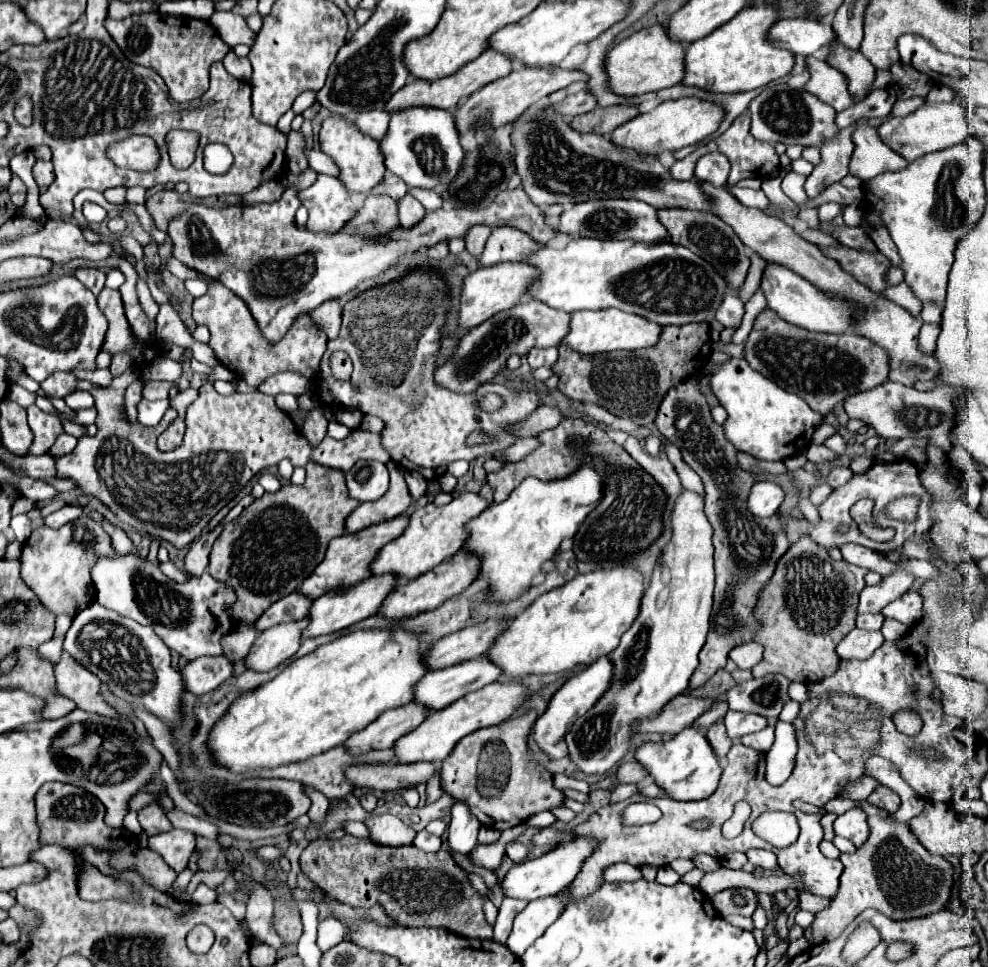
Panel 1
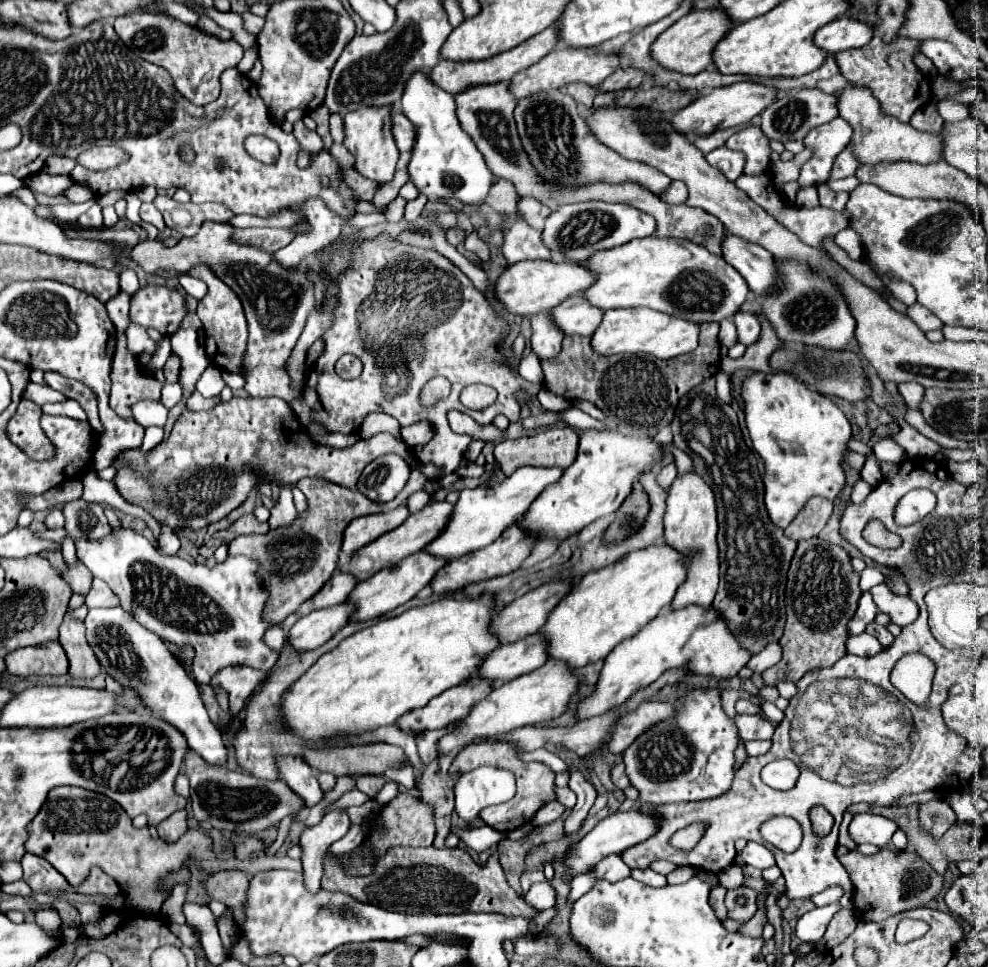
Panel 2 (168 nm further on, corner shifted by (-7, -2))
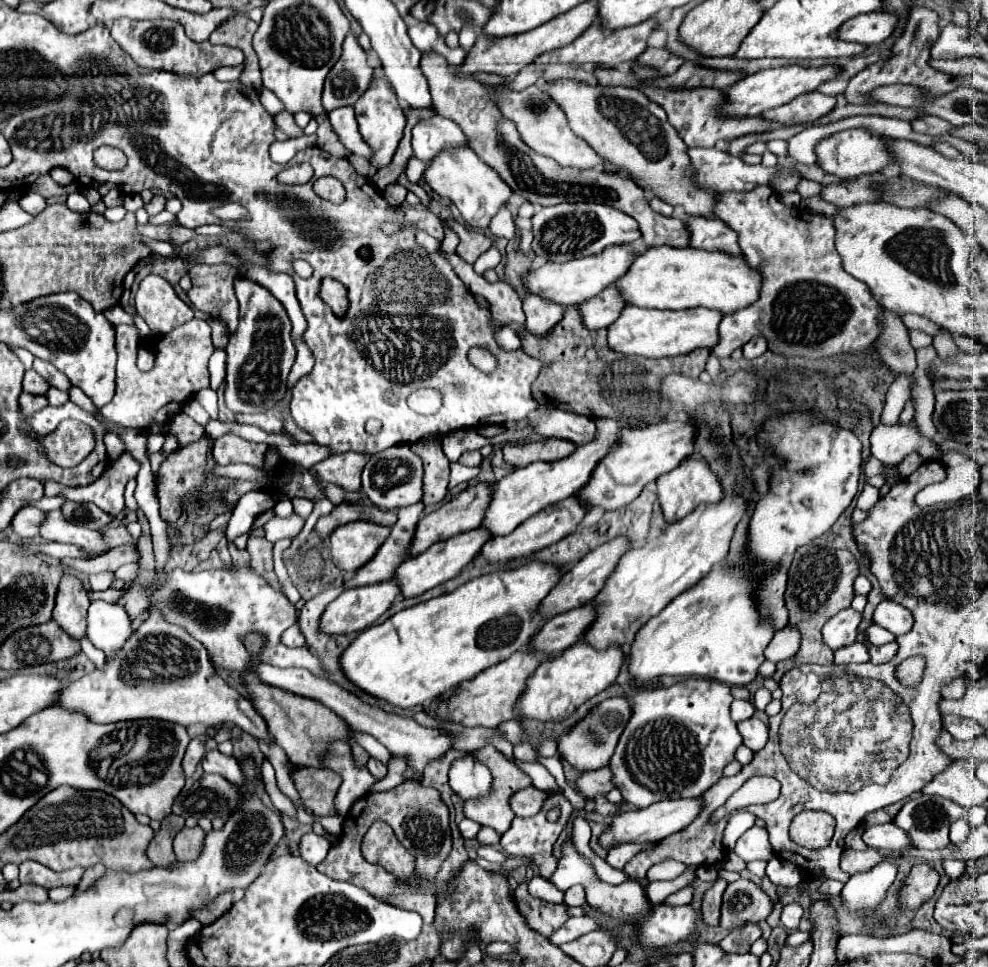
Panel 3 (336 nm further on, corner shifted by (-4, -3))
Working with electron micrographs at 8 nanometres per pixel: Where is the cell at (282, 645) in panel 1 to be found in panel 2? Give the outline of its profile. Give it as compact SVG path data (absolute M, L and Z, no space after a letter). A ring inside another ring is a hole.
M349 603L311 611L291 627L285 645L289 645L297 653L321 647L325 641L333 637L335 631L347 625L351 611L353 607Z

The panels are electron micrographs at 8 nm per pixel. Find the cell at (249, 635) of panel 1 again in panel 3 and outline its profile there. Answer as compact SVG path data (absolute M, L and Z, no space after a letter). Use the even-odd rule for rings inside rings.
M294 624L294 626L290 626L284 634L282 634L282 642L286 644L286 646L300 646L300 648L308 648L308 644L306 644L306 638L304 638L304 634L300 632L300 628Z

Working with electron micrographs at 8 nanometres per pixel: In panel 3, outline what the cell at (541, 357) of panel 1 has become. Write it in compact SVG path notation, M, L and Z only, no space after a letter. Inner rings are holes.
M526 292L524 314L526 314L526 330L530 330L536 336L544 336L556 322L560 322L564 308L556 302L546 302L546 298Z

